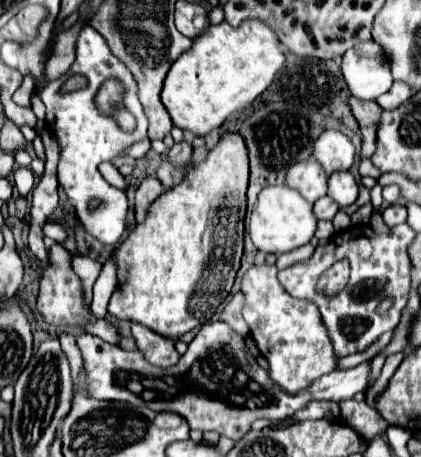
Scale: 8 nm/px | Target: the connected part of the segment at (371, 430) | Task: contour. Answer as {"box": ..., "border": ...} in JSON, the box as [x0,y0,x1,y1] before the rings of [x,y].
{"box":[339,399,387,439],"border":[[[349,399],[349,401],[341,401],[339,409],[341,409],[341,417],[359,435],[365,435],[365,439],[373,439],[375,435],[387,431],[387,423],[383,423],[383,417],[365,403]]]}

